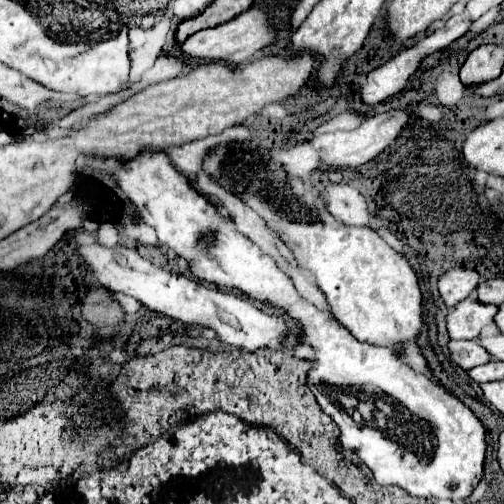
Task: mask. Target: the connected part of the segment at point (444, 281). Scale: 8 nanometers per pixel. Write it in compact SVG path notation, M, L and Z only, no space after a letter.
M451 269L439 277L439 293L447 307L455 307L459 301L475 293L479 285L479 273L473 269Z

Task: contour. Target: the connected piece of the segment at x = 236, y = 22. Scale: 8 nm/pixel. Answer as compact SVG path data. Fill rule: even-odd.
M249 9L219 27L197 31L181 45L181 53L191 59L217 59L217 61L225 61L229 65L239 65L239 63L251 61L265 45L269 45L273 41L275 41L275 29L273 29L267 13L261 9Z

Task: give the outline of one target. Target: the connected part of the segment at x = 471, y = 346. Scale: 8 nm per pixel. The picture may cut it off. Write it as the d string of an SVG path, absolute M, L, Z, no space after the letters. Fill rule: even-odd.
M449 341L449 351L455 363L465 371L491 361L489 351L485 351L477 341Z

